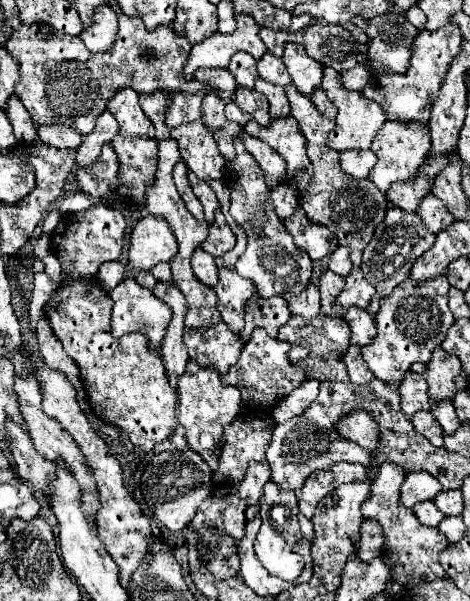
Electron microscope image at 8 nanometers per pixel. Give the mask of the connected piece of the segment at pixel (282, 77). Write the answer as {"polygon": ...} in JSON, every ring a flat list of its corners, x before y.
{"polygon":[[266,52,262,60,258,62,258,74,262,80,272,82,272,84,280,84,280,86,292,84,292,78,290,78,282,58,276,57,270,52]]}

